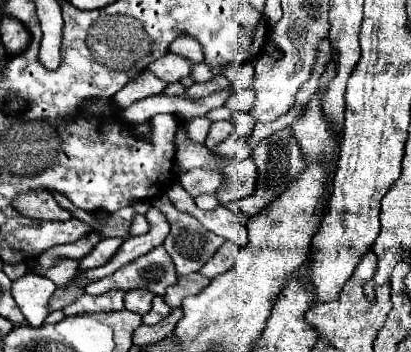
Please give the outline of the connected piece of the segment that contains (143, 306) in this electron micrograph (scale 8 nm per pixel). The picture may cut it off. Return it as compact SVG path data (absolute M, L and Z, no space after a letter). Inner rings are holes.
M137 289L131 293L125 293L125 309L139 313L139 315L145 315L151 309L153 297L155 295L151 295L151 291L147 291L147 289Z

